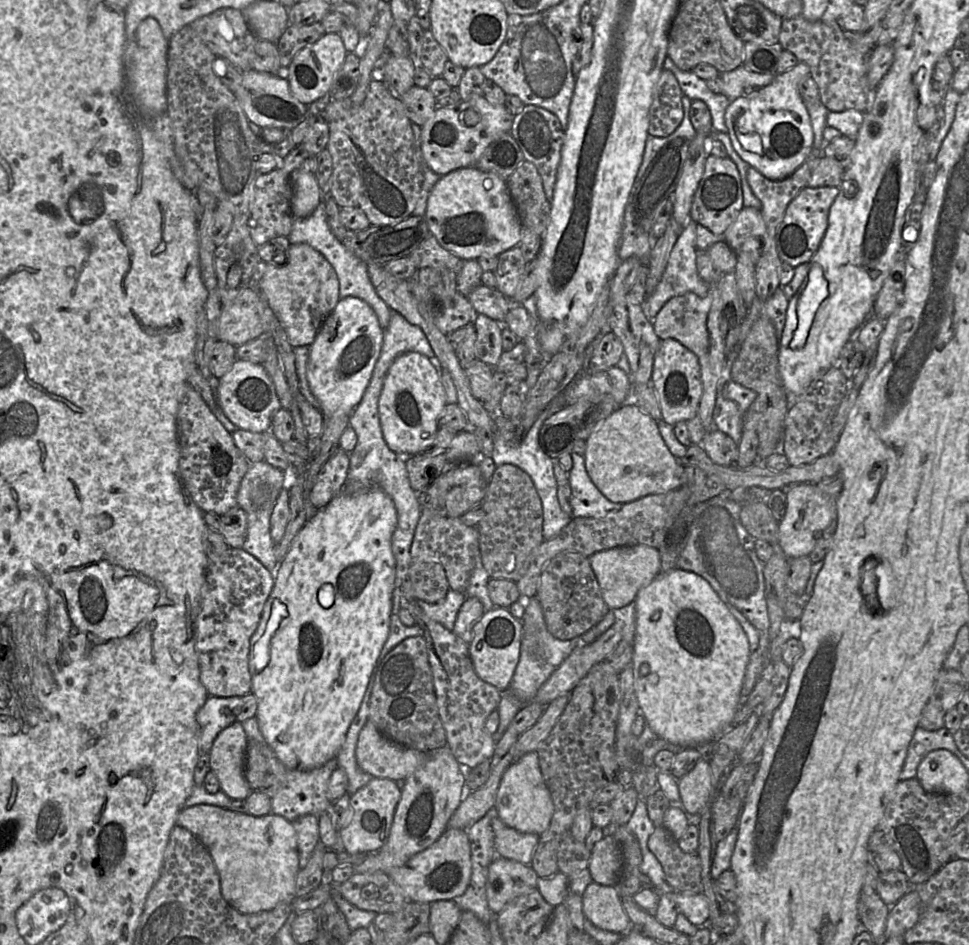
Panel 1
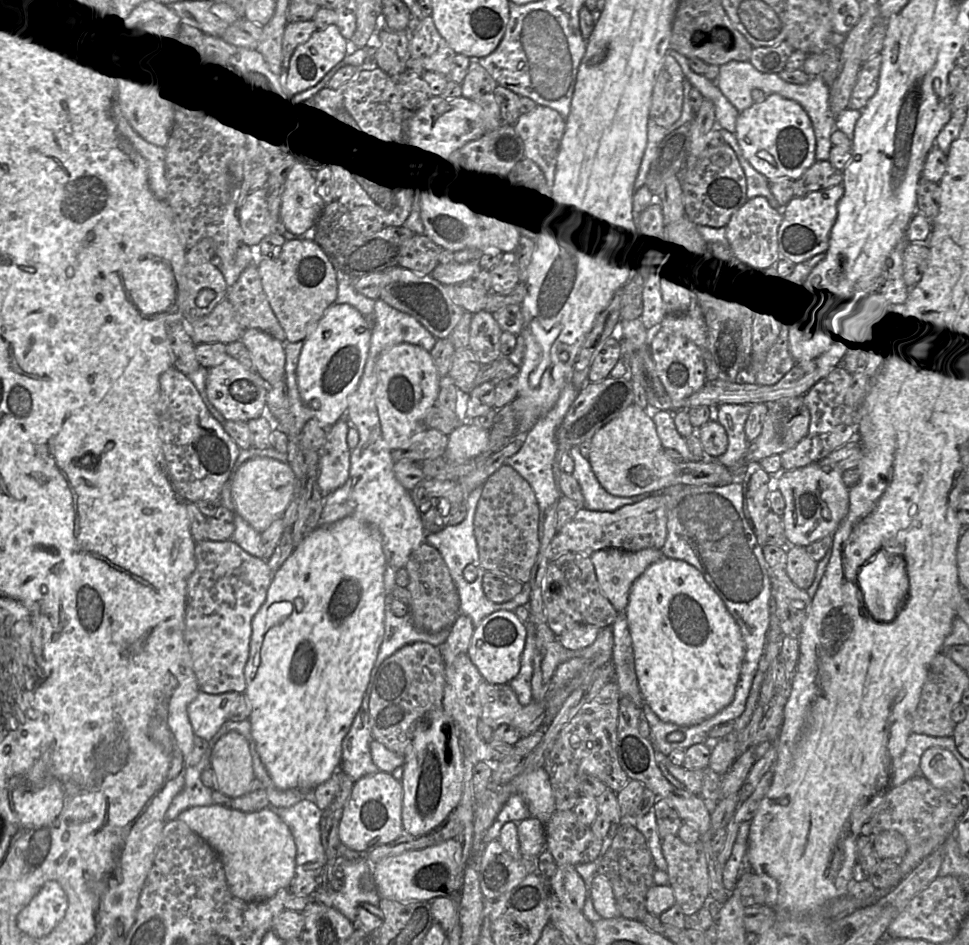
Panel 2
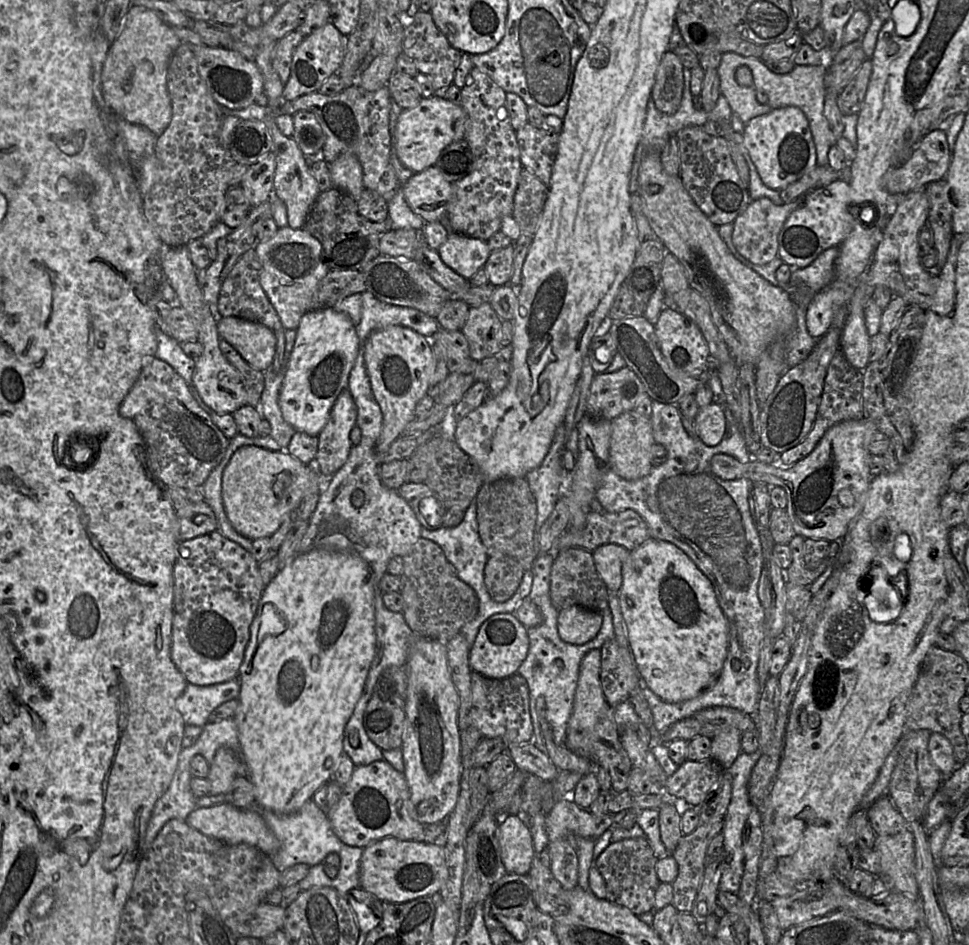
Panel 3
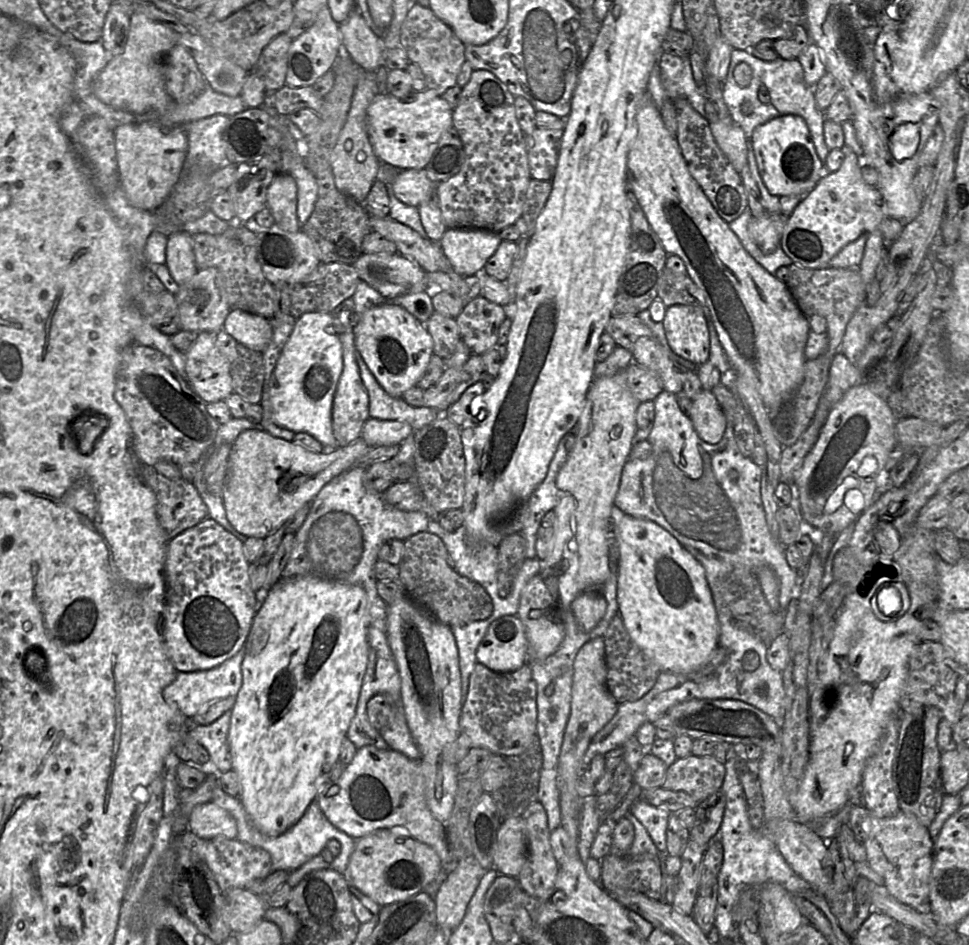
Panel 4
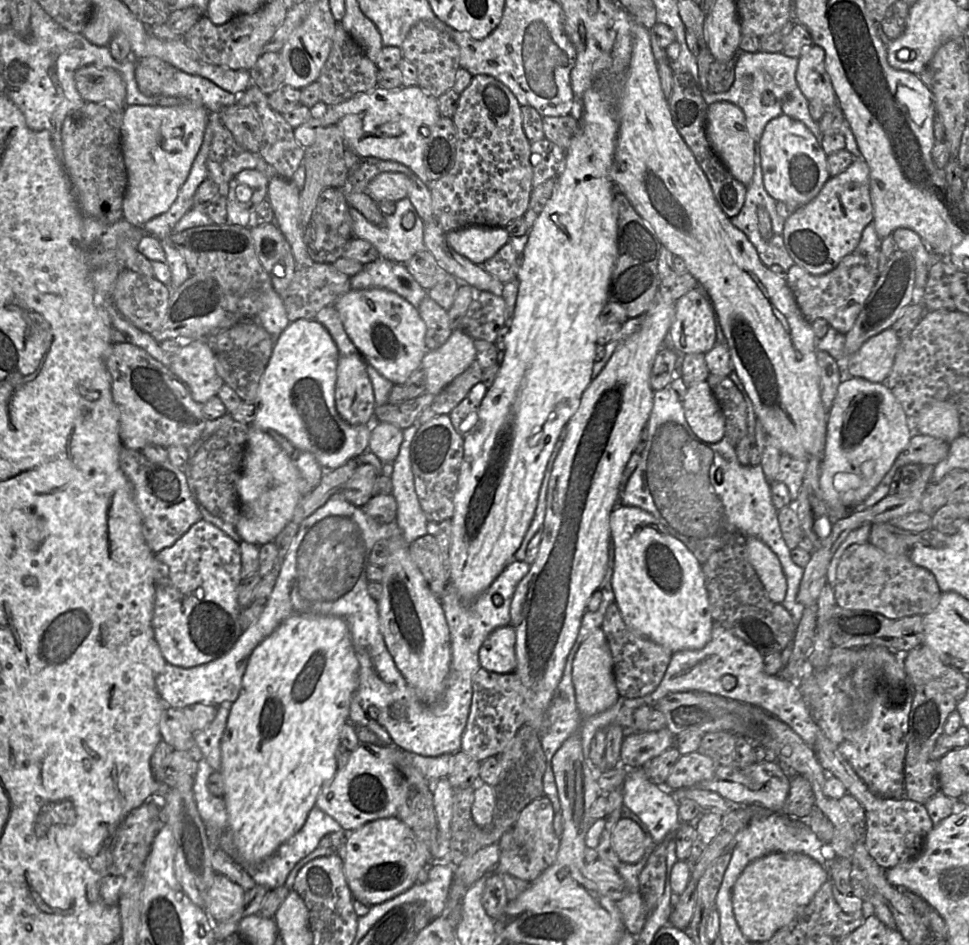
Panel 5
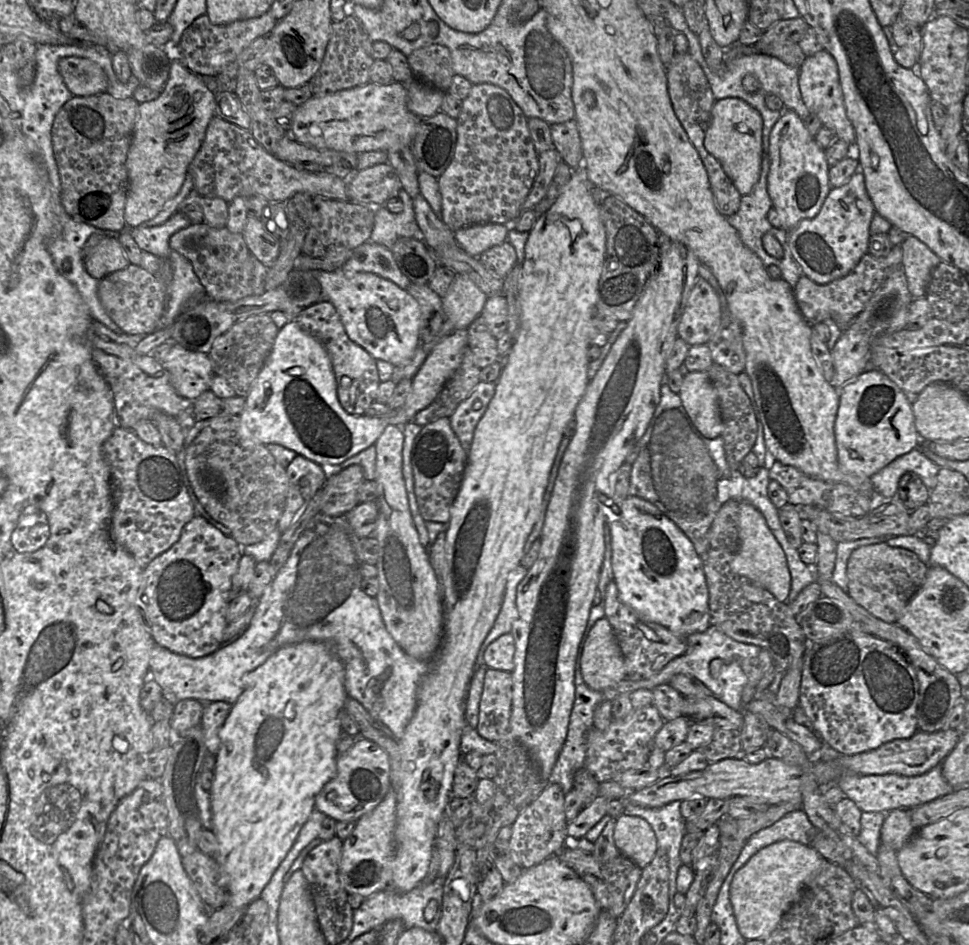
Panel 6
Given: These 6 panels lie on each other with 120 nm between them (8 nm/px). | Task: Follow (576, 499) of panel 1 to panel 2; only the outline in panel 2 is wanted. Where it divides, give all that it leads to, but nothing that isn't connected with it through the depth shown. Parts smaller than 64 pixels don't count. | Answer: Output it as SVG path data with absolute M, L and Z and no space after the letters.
M579 446L569 451L574 460L573 477L578 481L584 497L583 507L592 511L615 511L625 505L631 505L645 499L650 494L633 497L619 497L605 490L595 476L590 462L580 452Z

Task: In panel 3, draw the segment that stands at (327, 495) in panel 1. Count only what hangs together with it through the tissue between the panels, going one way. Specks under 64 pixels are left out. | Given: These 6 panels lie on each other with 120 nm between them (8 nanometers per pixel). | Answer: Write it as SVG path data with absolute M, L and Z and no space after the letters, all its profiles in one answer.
M348 387L337 396L329 419L318 435L318 450L312 467L332 477L347 461L351 448L350 432L356 425L357 406Z

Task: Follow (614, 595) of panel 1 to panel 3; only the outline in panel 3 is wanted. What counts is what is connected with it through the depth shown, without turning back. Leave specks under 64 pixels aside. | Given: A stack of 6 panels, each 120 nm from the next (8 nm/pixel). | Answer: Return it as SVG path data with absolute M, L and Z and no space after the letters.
M604 544L592 552L596 570L609 592L619 592L622 566L629 553L630 551L617 544Z

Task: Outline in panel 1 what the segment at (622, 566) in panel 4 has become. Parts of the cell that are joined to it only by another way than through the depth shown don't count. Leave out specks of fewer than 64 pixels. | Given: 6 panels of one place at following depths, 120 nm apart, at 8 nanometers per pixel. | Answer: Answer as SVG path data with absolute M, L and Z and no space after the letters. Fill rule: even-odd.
M679 567L667 573L660 573L650 584L643 587L637 594L636 603L636 627L634 635L634 652L632 658L632 669L635 678L635 689L640 707L639 714L647 720L651 730L661 739L664 739L672 748L683 749L691 746L704 747L713 743L720 735L733 726L733 719L741 698L741 690L746 668L750 657L750 645L748 637L737 621L721 600L712 586L700 575ZM649 673L656 673L659 677L658 683L653 686L647 681Z

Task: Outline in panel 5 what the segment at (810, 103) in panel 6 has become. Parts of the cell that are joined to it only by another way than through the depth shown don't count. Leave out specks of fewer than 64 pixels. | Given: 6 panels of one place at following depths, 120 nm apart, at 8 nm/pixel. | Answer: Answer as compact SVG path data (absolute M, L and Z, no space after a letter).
M812 45L798 59L796 82L810 102L820 100L828 110L838 104L830 76L825 68L825 51Z

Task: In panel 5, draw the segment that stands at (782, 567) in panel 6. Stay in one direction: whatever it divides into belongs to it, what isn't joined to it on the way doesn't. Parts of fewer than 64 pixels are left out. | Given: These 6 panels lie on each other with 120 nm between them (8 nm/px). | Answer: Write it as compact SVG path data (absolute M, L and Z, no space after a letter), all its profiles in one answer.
M747 537L749 561L771 601L781 604L787 593L787 579L777 555L763 541Z

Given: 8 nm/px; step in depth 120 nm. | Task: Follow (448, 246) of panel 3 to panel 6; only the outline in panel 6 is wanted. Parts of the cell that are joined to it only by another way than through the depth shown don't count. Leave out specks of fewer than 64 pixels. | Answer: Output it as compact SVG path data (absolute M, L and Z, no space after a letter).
M481 223L456 231L454 239L469 255L479 257L489 248L505 242L508 231L508 226L503 224Z

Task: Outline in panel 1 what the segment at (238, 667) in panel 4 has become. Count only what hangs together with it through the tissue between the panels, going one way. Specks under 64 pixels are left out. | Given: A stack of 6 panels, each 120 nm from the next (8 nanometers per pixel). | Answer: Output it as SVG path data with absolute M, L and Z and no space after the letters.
M207 695L196 713L199 726L199 751L209 753L217 735L236 721L242 706L242 696L217 697Z

